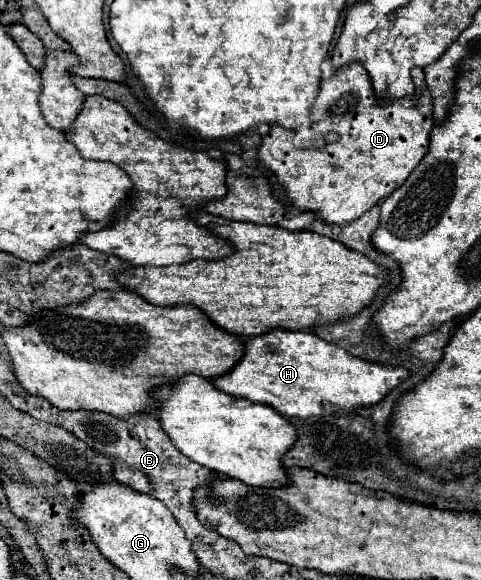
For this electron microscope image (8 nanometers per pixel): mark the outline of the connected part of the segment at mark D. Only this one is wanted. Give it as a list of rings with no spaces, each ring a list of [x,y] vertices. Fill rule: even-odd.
[[[359,63],[343,65],[329,79],[321,79],[319,95],[309,111],[309,121],[315,121],[315,123],[331,121],[329,125],[333,125],[333,131],[339,133],[339,141],[335,143],[325,143],[323,139],[319,139],[315,145],[299,149],[293,145],[295,131],[285,129],[281,125],[271,125],[269,133],[263,137],[259,157],[261,157],[261,163],[269,167],[277,175],[277,179],[285,185],[285,193],[297,209],[315,211],[327,223],[345,225],[359,219],[365,211],[377,205],[383,197],[387,197],[409,177],[413,167],[417,167],[419,161],[425,157],[429,147],[429,135],[435,125],[433,101],[425,85],[423,69],[421,67],[413,69],[411,79],[415,83],[415,93],[401,99],[387,99],[387,97],[375,95],[371,79],[363,69],[363,65]]]

